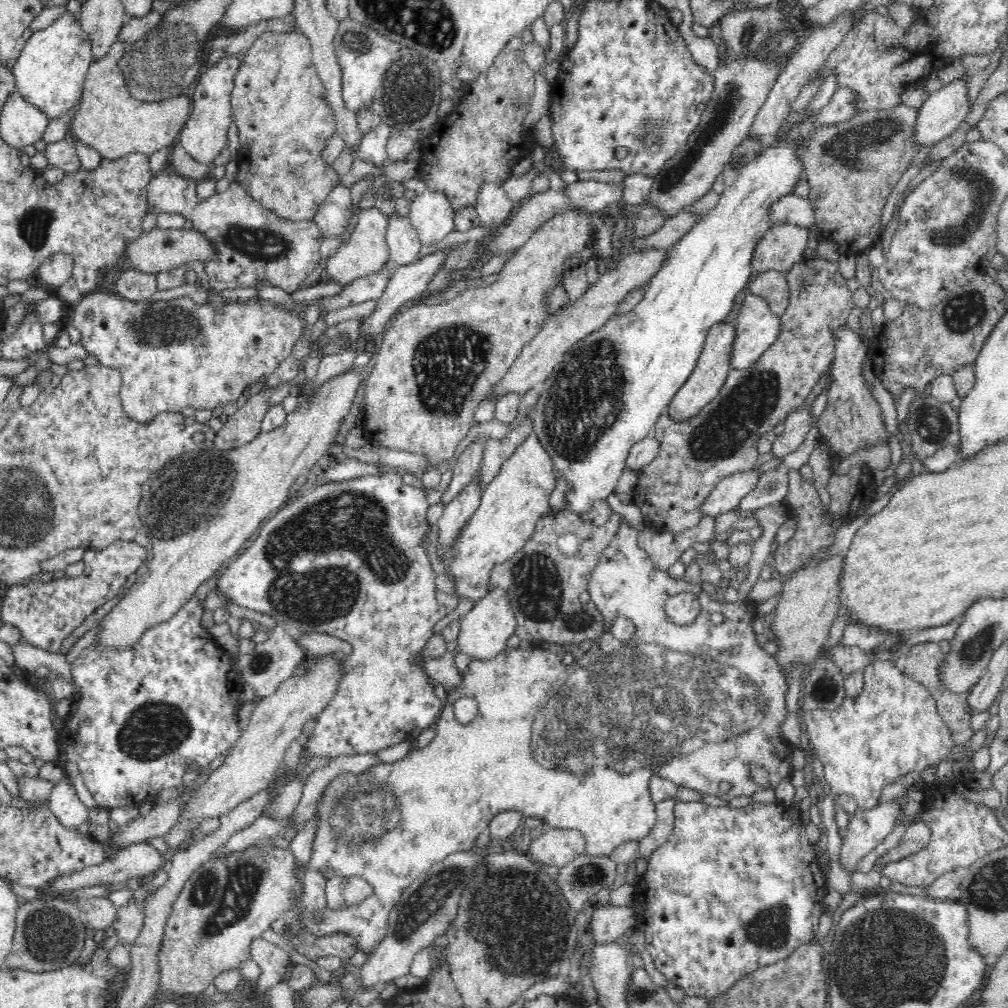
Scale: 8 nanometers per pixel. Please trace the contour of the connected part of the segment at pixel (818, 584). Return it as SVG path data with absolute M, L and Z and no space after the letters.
M840 554L830 556L824 562L814 566L795 570L790 580L783 582L783 594L774 610L772 632L780 644L780 652L775 655L777 664L784 673L792 667L792 662L805 662L807 666L817 658L820 646L825 646L829 630L834 624L840 610L841 594L840 574L843 571L843 560Z

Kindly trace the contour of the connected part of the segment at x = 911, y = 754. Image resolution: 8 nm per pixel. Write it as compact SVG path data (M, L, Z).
M881 658L872 659L862 673L862 692L858 689L851 697L843 698L840 706L832 710L805 711L803 719L809 742L823 763L825 783L830 786L831 794L834 798L847 794L854 800L856 808L865 810L876 806L880 792L888 790L888 786L904 782L904 778L912 778L912 774L919 776L927 766L944 761L955 744L948 725L938 713L934 697L922 682L900 672L894 661Z

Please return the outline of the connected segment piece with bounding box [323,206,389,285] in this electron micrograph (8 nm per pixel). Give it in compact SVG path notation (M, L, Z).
M375 206L361 210L349 241L328 260L324 277L331 277L332 281L344 285L346 282L354 282L384 269L389 260L389 246L385 241L388 221L389 215Z

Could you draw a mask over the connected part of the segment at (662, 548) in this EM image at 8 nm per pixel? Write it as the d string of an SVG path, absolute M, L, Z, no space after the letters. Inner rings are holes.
M705 515L696 527L681 531L658 530L645 527L639 531L637 542L639 548L644 550L662 572L679 561L680 557L690 547L694 540L702 538L702 544L712 544L712 538L717 535L716 517Z

